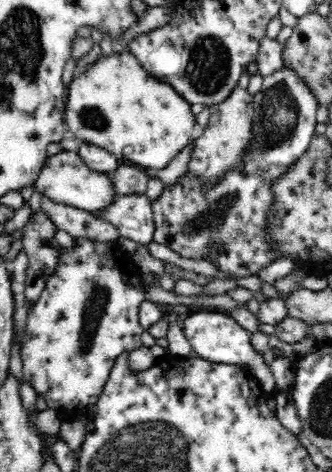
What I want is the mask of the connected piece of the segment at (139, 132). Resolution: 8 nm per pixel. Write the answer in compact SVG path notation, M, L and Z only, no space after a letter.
M129 52L98 58L84 74L74 77L66 96L63 115L68 130L72 130L82 141L105 148L121 163L145 170L162 170L194 140L194 116L191 104L172 85L153 77Z

